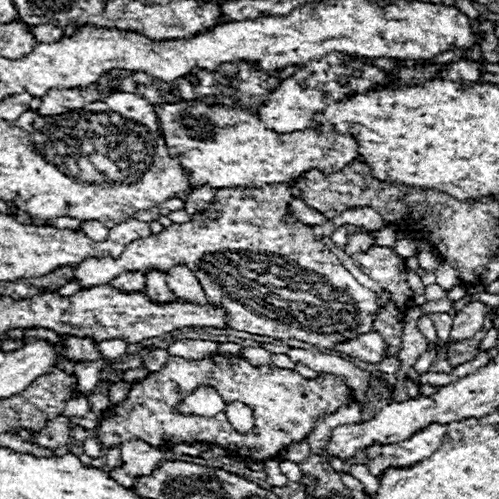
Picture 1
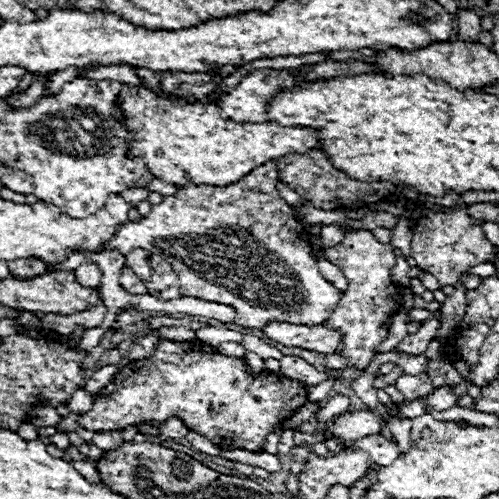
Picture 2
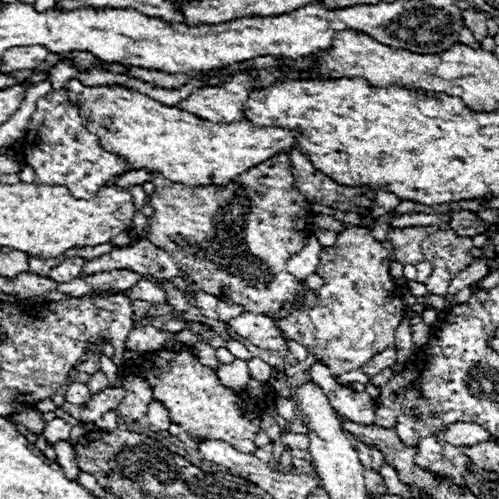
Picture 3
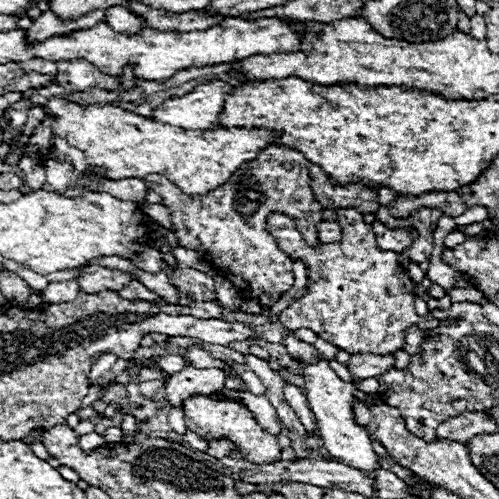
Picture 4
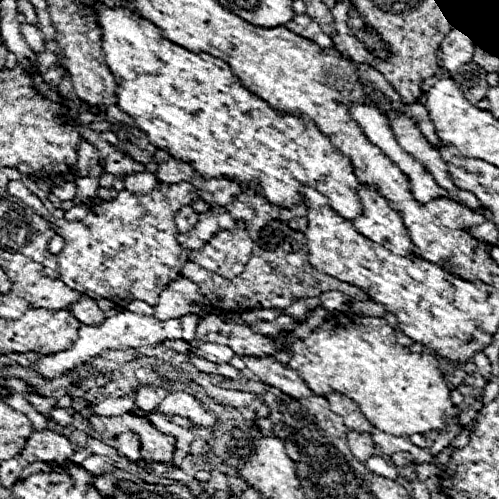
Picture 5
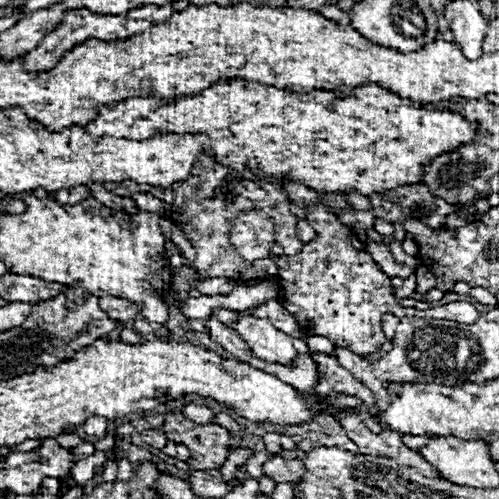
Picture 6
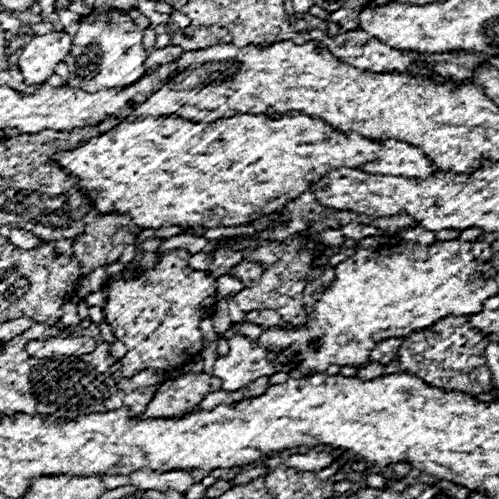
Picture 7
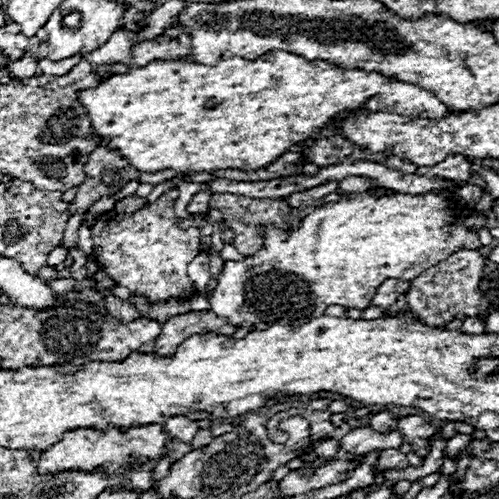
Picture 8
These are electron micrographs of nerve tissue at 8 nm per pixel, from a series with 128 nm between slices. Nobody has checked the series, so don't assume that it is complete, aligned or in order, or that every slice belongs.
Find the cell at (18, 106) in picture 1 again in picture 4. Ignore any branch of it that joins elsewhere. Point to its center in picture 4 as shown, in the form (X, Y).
(42, 68)

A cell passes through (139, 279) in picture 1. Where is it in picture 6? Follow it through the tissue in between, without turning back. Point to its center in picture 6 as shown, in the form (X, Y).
(12, 316)

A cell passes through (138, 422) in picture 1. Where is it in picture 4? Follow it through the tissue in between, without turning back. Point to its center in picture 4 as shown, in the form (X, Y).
(212, 419)

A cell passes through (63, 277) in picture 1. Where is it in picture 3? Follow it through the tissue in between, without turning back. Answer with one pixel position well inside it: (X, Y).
(10, 263)

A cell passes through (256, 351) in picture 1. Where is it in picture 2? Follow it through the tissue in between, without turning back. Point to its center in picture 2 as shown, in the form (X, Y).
(234, 350)

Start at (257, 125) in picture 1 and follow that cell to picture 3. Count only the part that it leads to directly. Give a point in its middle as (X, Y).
(194, 153)

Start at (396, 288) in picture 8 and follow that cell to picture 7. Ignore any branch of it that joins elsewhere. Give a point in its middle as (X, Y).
(386, 352)

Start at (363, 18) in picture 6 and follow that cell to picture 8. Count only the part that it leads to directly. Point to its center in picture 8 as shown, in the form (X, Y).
(97, 4)

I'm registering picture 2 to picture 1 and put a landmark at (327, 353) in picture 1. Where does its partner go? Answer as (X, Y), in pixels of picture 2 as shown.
(298, 344)

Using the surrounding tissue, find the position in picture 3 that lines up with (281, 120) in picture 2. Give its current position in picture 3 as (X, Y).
(282, 121)

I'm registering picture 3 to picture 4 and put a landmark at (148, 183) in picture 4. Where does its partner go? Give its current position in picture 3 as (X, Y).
(145, 175)

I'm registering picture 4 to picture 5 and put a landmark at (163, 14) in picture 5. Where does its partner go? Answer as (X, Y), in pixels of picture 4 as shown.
(474, 87)

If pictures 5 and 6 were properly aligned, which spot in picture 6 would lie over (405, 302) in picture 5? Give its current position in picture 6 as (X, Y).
(81, 167)

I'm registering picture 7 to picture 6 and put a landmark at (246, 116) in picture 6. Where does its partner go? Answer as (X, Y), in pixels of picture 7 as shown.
(256, 152)

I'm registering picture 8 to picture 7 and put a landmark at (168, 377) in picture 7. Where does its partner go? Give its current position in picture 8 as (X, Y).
(166, 323)

